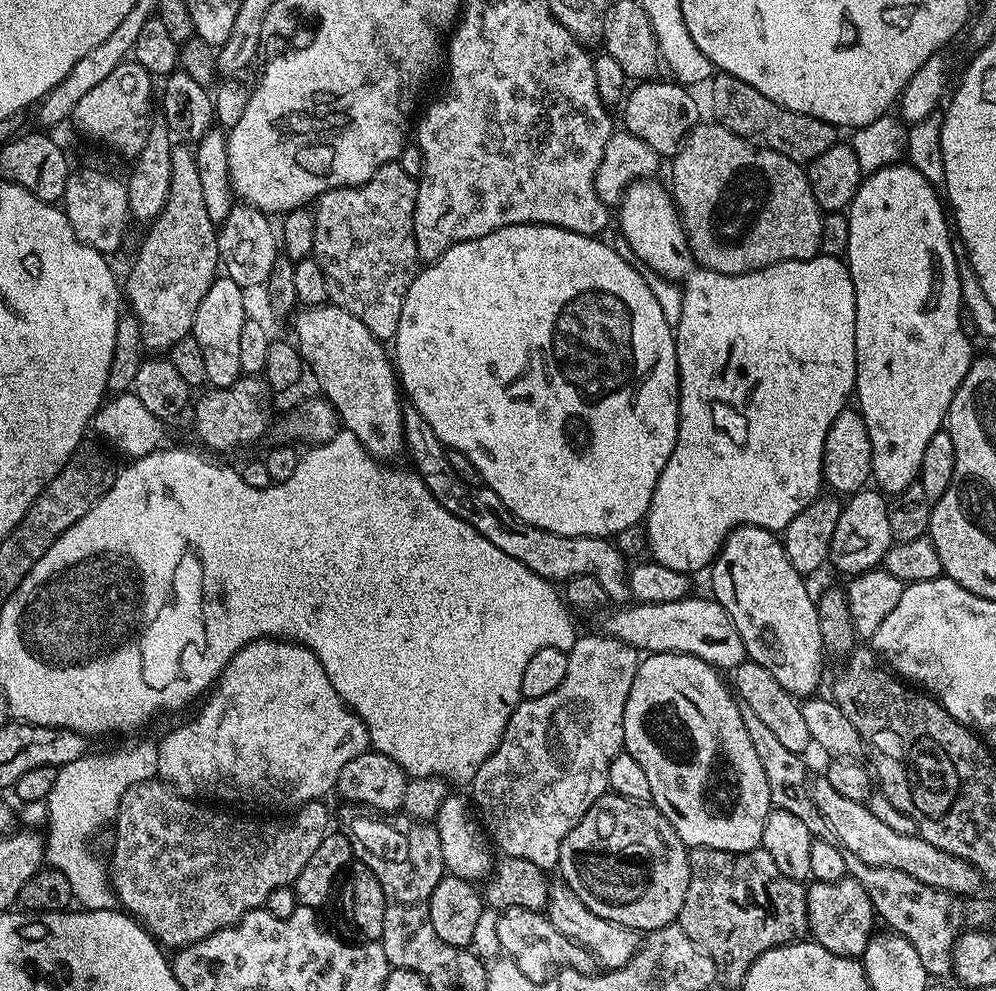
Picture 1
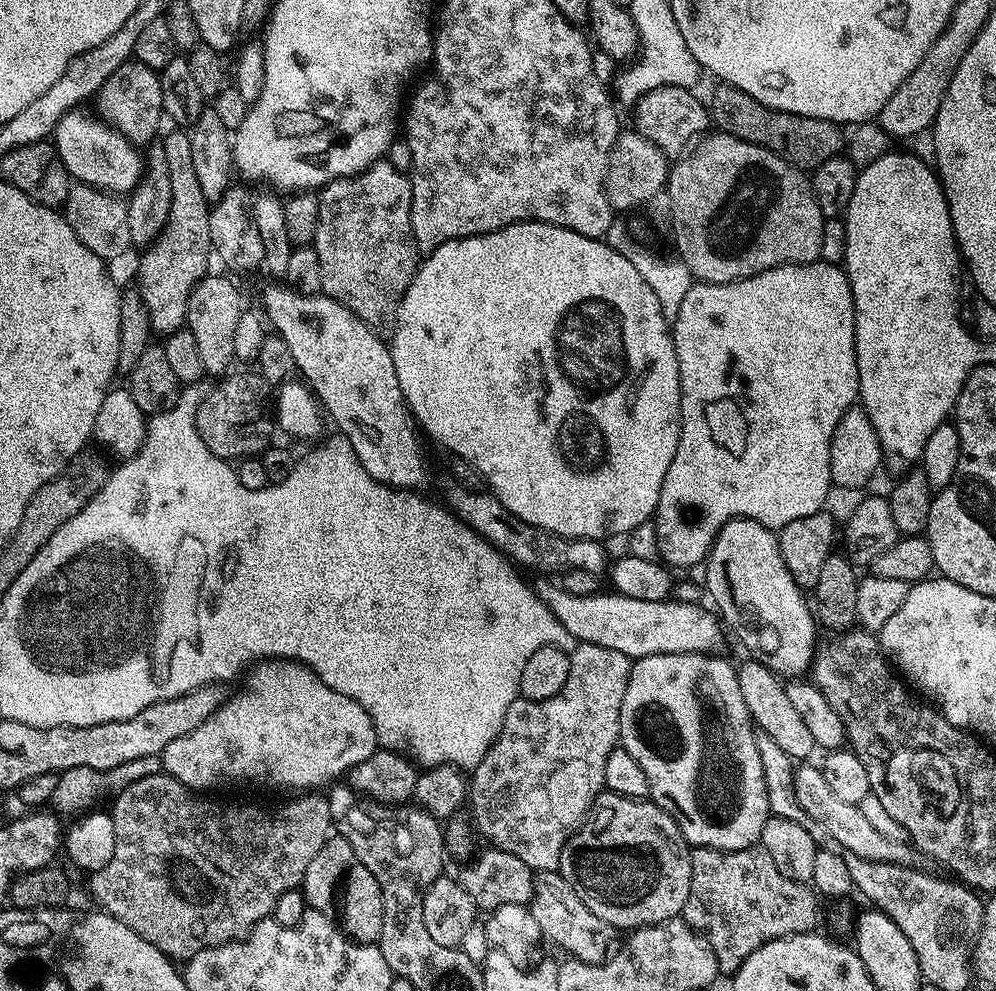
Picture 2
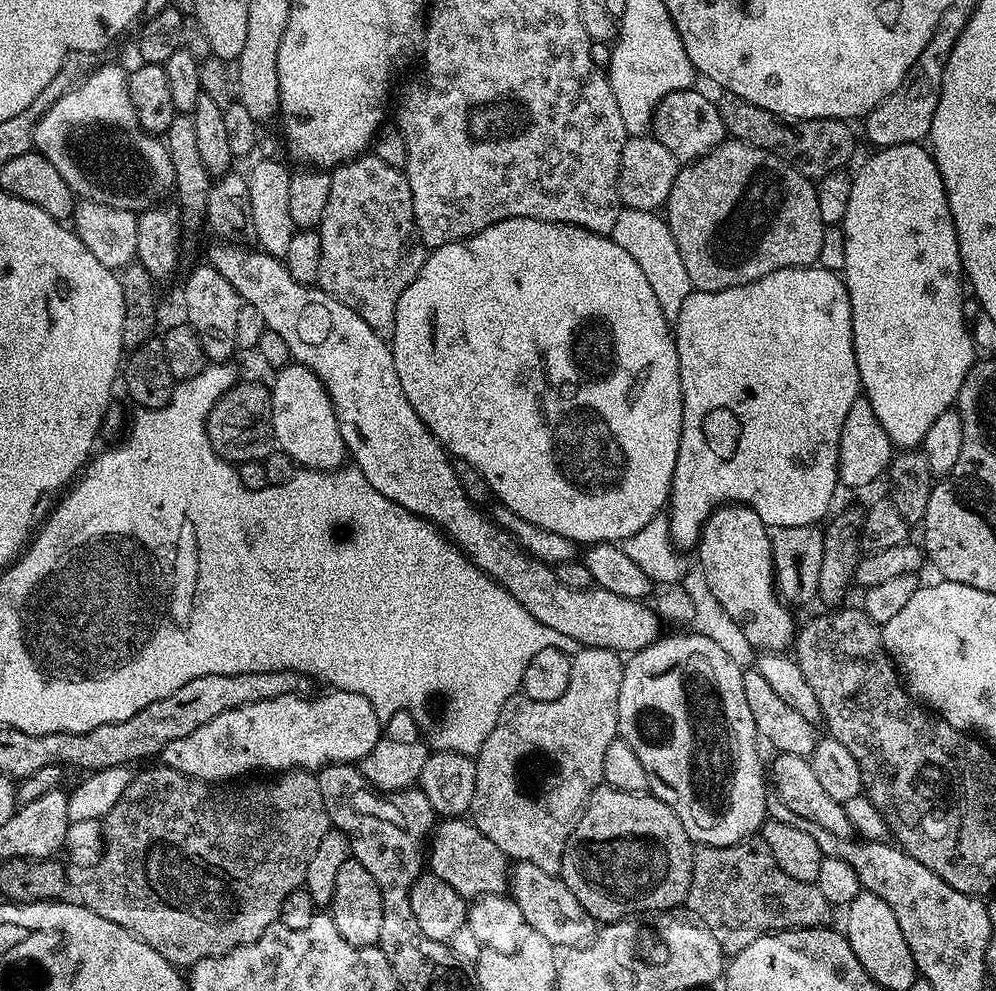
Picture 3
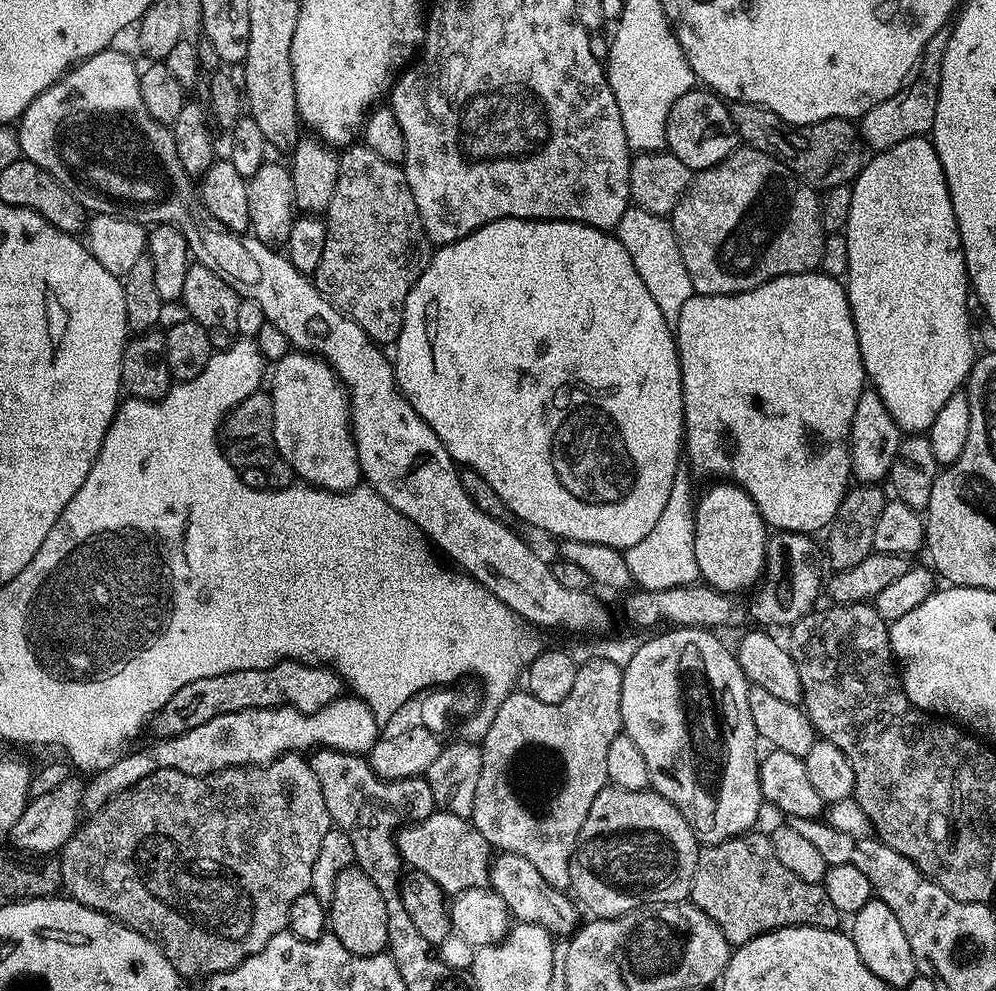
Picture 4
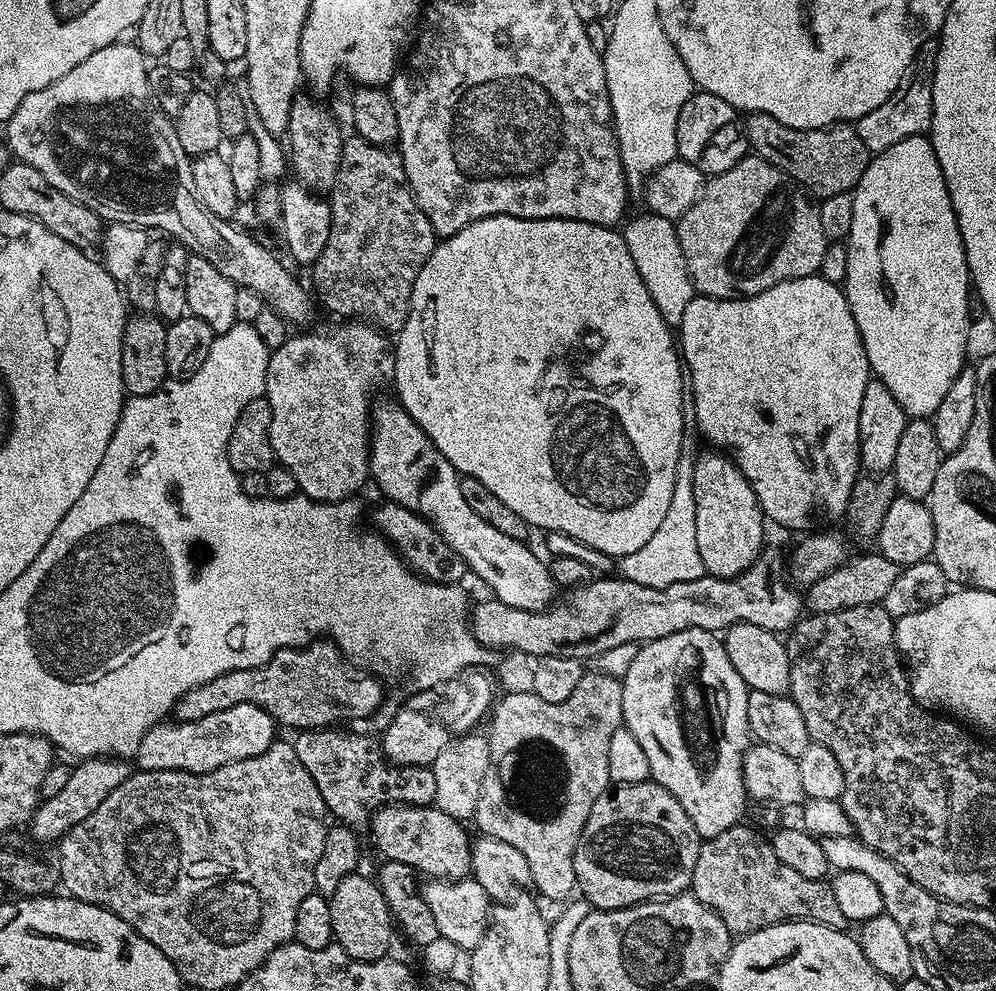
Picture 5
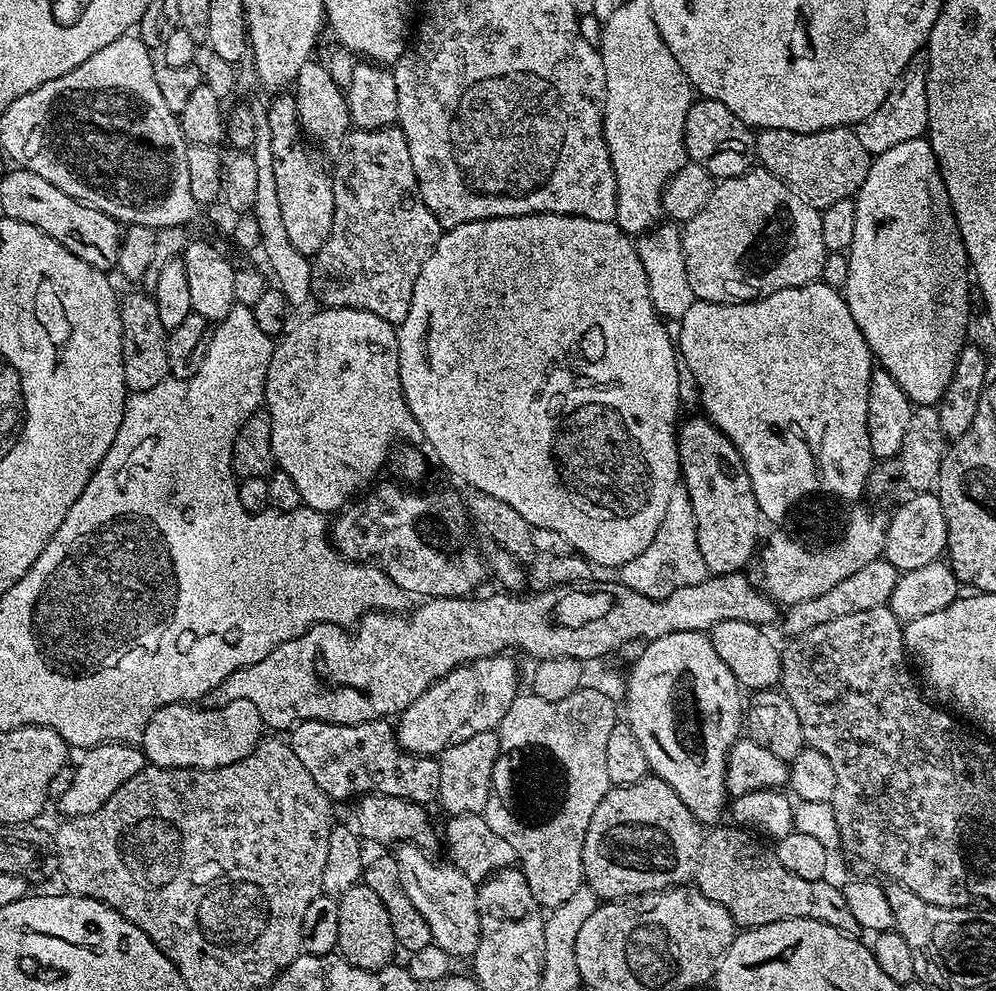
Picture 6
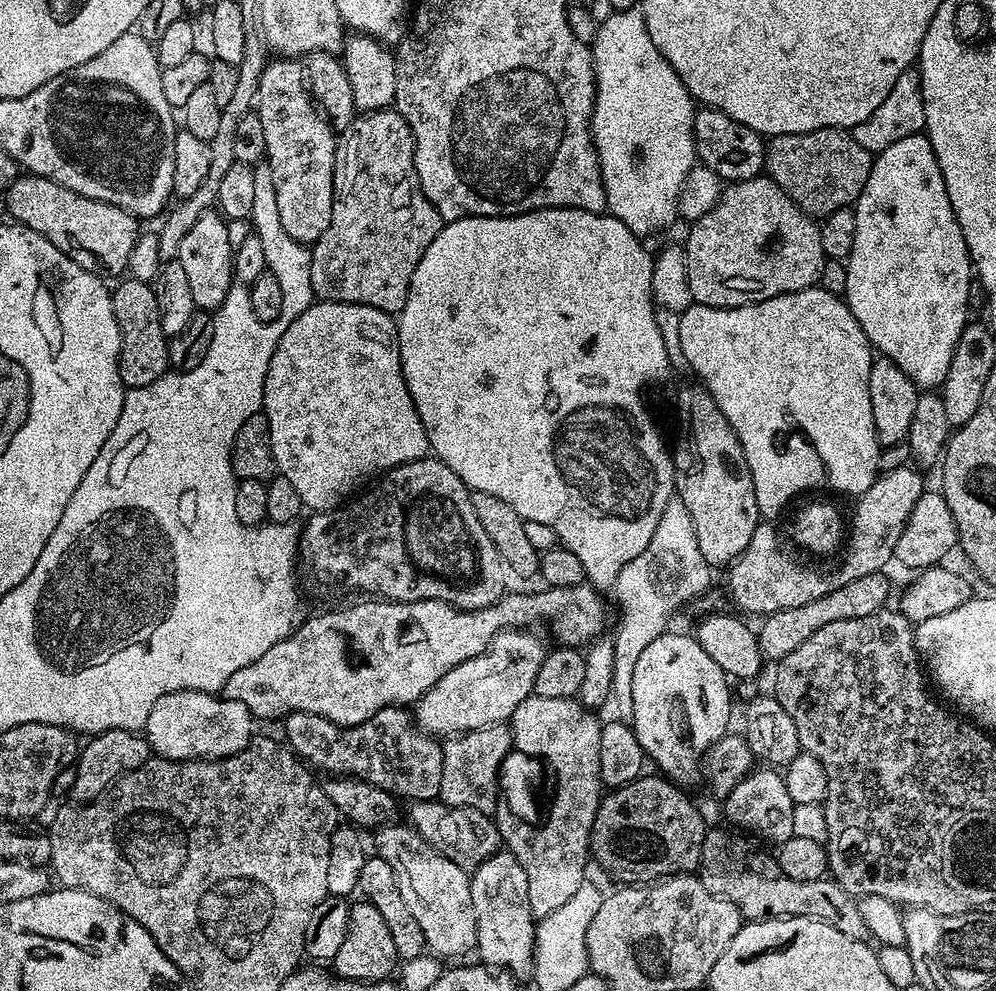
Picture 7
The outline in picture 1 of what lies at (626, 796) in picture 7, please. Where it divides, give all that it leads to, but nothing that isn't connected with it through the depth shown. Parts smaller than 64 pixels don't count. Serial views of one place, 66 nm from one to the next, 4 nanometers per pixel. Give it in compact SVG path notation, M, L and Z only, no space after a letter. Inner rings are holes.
M605 794L594 802L594 806L590 806L590 810L577 822L574 830L570 830L570 834L566 834L560 847L559 879L568 884L570 890L574 890L574 894L578 894L578 898L582 898L582 902L586 902L586 906L590 906L590 910L594 910L594 914L598 914L598 918L606 918L610 922L618 922L622 926L636 929L641 934L647 934L679 921L682 902L686 902L686 890L690 886L689 851L688 845L682 842L682 838L678 838L674 826L670 826L668 819L651 803L627 800L615 794Z

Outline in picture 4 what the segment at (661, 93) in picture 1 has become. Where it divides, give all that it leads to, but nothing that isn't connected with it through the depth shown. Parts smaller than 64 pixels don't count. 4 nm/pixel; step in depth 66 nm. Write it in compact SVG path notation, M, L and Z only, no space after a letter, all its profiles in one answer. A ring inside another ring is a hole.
M694 86L674 106L670 106L670 118L666 122L666 148L672 153L682 166L691 168L693 173L705 172L708 168L718 166L729 154L738 147L738 137L736 127L732 121L732 109L721 97L717 96L711 90L705 90L703 87Z

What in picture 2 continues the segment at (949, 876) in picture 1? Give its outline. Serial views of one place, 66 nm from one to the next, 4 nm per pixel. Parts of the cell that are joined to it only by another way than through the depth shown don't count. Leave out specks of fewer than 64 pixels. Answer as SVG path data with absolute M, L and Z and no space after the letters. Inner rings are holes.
M812 762L801 763L794 773L794 794L798 806L802 806L802 810L806 810L810 818L814 818L814 822L826 829L829 841L833 845L850 850L858 854L858 858L866 858L875 864L901 864L910 868L921 863L921 853L917 852L911 843L890 841L862 814L859 804L841 802L830 791L823 767L816 765L815 768Z

